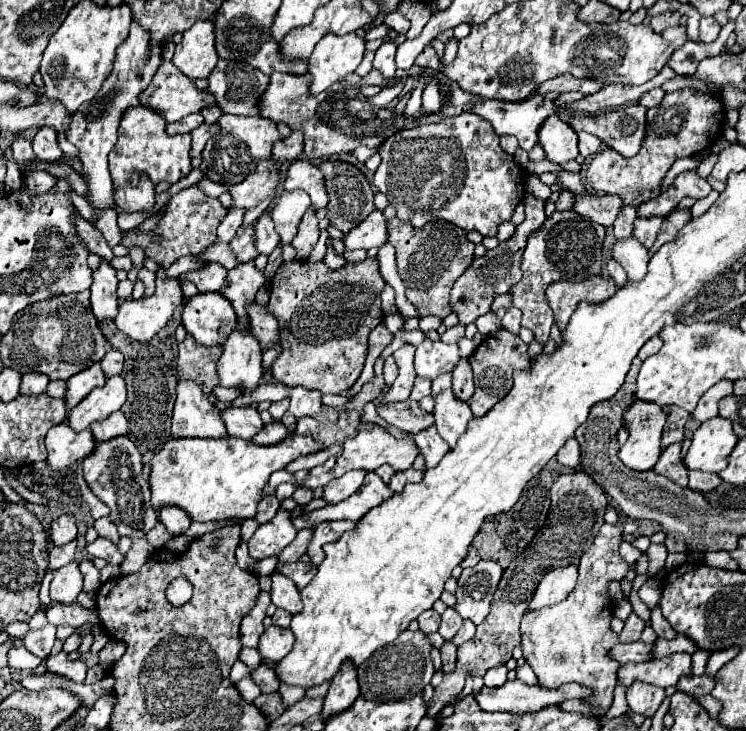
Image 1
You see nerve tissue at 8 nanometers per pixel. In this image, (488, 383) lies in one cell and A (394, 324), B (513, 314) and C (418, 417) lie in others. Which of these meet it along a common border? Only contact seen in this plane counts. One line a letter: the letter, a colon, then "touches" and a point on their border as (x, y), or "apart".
A: apart
B: touches (510, 332)
C: apart

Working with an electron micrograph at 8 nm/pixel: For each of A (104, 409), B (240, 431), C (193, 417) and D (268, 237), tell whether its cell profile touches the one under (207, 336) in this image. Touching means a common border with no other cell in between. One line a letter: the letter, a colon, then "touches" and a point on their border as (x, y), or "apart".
A: apart
B: apart
C: apart
D: apart

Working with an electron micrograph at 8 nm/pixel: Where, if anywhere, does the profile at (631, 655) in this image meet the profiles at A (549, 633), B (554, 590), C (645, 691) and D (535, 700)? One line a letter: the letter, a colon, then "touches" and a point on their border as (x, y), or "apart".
A: touches (611, 657)
B: apart
C: apart
D: apart

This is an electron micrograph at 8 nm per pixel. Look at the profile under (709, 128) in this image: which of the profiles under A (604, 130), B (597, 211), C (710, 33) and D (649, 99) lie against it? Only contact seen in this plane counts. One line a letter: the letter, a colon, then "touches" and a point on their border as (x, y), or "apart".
A: touches (640, 144)
B: touches (609, 194)
C: apart
D: touches (657, 105)

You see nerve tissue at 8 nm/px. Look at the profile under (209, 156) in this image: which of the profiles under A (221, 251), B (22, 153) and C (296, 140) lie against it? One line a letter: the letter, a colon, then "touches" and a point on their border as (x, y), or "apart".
A: apart
B: apart
C: touches (273, 145)

